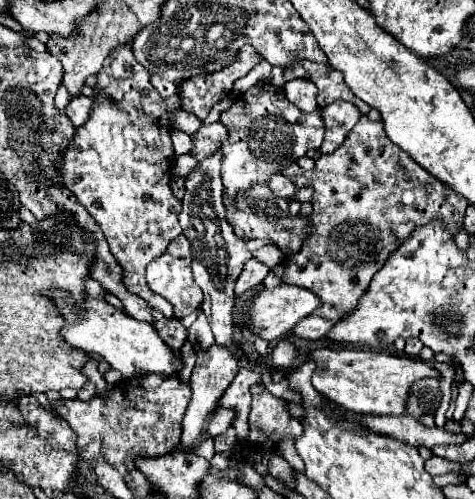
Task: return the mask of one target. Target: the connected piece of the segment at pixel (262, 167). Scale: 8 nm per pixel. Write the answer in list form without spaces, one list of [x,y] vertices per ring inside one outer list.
[[[258,83],[240,95],[236,103],[222,113],[220,121],[228,129],[228,137],[222,141],[222,181],[230,197],[236,197],[254,183],[264,185],[274,173],[280,173],[286,165],[306,155],[308,149],[318,149],[324,139],[320,109],[314,113],[294,109],[270,83]]]

